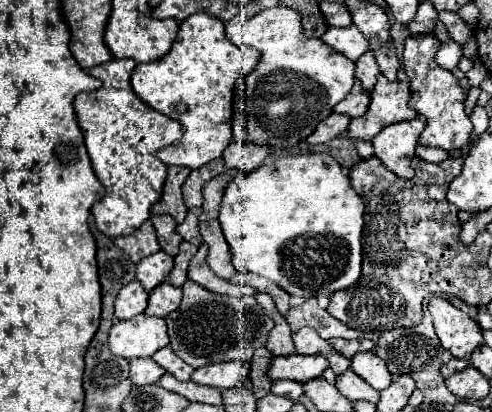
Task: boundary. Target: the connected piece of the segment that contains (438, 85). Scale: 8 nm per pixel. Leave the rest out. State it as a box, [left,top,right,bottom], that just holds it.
[403,34,471,150]

